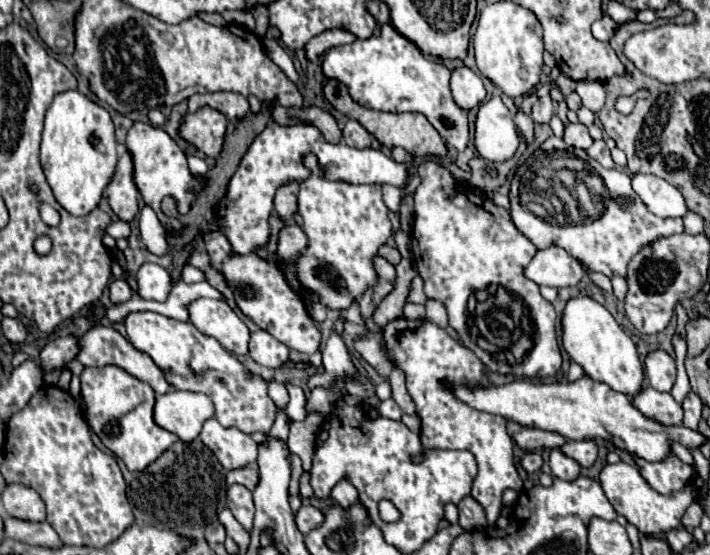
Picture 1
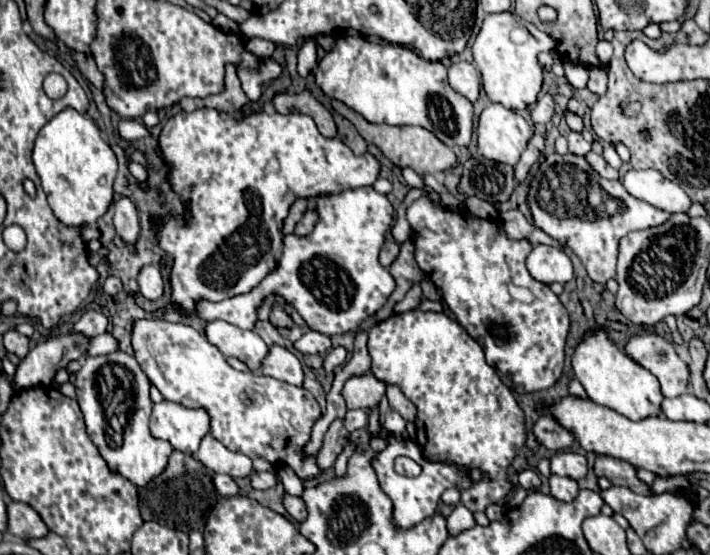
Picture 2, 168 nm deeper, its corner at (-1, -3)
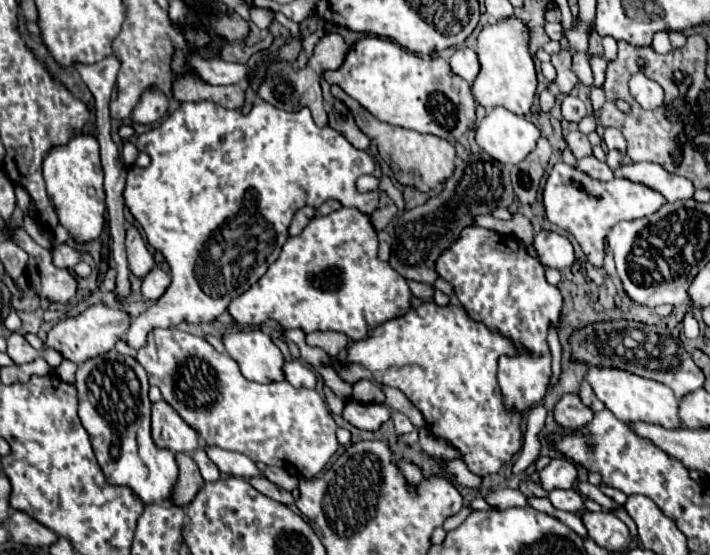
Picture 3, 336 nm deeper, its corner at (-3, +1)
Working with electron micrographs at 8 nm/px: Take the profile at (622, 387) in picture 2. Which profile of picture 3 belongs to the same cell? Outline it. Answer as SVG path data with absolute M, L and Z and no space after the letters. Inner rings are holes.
M590 367L588 369L588 383L592 385L596 397L622 421L622 423L654 423L662 425L666 429L676 429L682 427L680 417L678 417L678 399L674 397L672 389L652 381L652 379L642 379L638 375L632 375L628 371L620 369L602 369L602 367Z

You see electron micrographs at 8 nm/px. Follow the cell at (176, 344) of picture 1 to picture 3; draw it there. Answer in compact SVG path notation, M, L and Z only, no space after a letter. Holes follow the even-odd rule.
M176 327L170 329L152 329L148 335L148 345L138 349L136 361L146 369L150 385L156 385L162 393L162 399L194 429L206 445L216 445L228 451L238 451L248 455L254 463L264 461L266 465L286 467L288 473L312 479L324 469L330 457L338 451L336 429L330 411L326 409L322 397L314 389L296 389L288 381L280 383L254 383L248 381L238 363L228 353L218 353L202 337L184 333Z

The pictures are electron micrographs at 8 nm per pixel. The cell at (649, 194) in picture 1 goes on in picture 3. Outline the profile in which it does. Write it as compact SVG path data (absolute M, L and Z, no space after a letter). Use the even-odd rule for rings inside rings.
M632 163L618 167L614 169L614 177L630 177L636 183L644 183L662 193L670 203L680 199L690 199L694 195L694 185L690 179L672 175L656 163Z

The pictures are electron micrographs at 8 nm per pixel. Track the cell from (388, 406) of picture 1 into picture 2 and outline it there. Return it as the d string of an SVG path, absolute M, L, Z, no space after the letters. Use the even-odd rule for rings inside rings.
M390 409L390 411L386 413L384 429L386 429L386 431L392 431L392 433L404 433L404 431L406 431L406 421L398 415L398 411Z

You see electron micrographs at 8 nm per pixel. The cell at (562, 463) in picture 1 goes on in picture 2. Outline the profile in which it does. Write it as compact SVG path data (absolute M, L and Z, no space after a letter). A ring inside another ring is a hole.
M552 475L550 477L550 493L560 501L572 501L578 495L578 483L570 477Z

